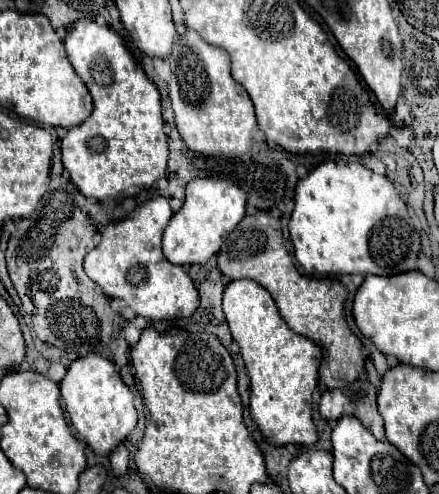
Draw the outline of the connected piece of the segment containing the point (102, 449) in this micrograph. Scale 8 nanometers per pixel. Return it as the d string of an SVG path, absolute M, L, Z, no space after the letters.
M85 355L71 363L65 379L61 381L61 401L69 413L75 437L87 443L93 453L109 455L115 451L135 429L137 411L129 387L121 381L115 365L99 355Z

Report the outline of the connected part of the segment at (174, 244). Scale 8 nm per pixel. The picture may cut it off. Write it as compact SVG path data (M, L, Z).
M207 177L207 179L193 179L187 185L187 197L183 207L171 217L165 233L163 233L163 255L167 261L171 261L173 265L203 265L207 263L223 245L223 237L227 237L243 219L245 215L245 191L241 191L237 185L233 185L227 179L215 179L215 177Z

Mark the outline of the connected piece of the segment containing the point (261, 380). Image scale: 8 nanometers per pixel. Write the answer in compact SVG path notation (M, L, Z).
M251 279L231 281L227 285L223 293L223 313L251 377L251 417L261 435L275 447L313 445L317 431L311 413L321 347L293 333L281 319L271 295Z

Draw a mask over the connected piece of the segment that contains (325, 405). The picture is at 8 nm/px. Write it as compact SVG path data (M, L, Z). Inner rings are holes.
M357 379L343 389L325 391L319 401L319 415L325 421L339 421L345 415L357 417L375 439L385 439L383 421L377 411L377 391L367 379Z

